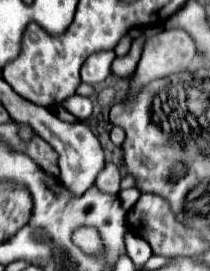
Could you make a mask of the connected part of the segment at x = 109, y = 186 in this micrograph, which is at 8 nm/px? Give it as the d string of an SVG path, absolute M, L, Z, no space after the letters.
M106 164L104 170L98 174L96 178L96 186L102 190L102 192L110 192L110 194L118 194L120 192L120 170L116 164Z

